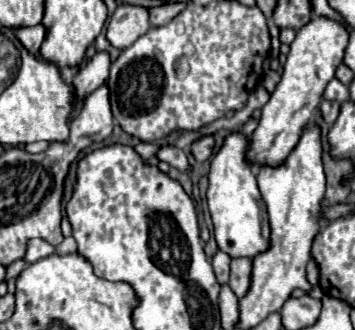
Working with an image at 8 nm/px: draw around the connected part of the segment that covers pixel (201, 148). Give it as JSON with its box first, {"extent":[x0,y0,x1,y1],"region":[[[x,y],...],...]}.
{"extent":[192,136,214,162],"region":[[[206,136],[206,138],[192,144],[192,154],[194,154],[196,162],[208,160],[212,156],[212,152],[214,152],[214,138],[212,136]]]}

